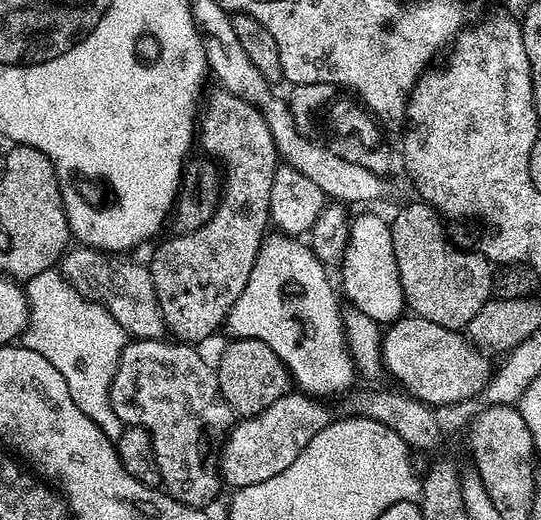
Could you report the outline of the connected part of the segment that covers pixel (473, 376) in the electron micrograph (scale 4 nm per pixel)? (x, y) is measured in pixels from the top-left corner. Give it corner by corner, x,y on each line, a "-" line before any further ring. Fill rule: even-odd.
402,316
391,323
383,331
380,351
385,371
392,373
411,397
433,408
475,399
494,373
493,359
473,346
461,331
442,328
442,324
415,316

